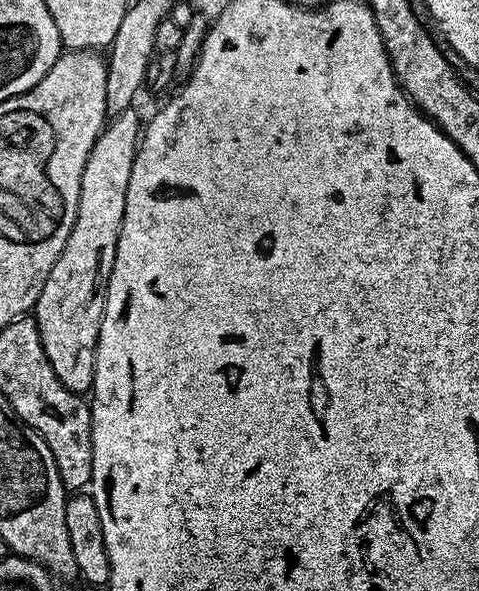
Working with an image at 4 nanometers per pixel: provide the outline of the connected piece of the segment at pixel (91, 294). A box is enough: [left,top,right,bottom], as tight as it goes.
[33,107,141,393]

